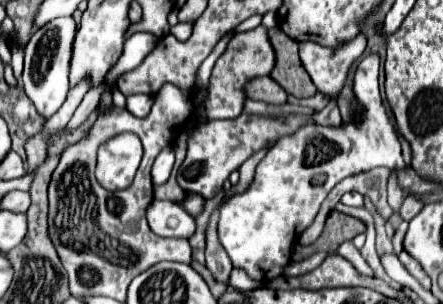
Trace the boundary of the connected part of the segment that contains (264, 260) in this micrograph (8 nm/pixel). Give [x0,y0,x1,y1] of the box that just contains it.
[219,56,405,282]

